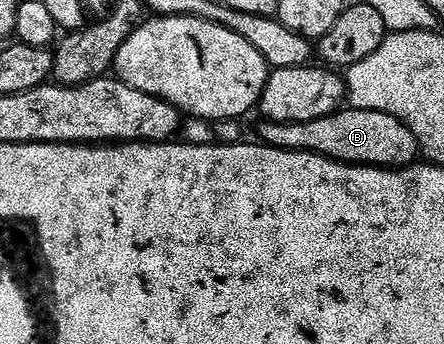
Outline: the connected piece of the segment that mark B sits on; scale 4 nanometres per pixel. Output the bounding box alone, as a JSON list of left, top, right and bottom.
[260,107,419,168]

